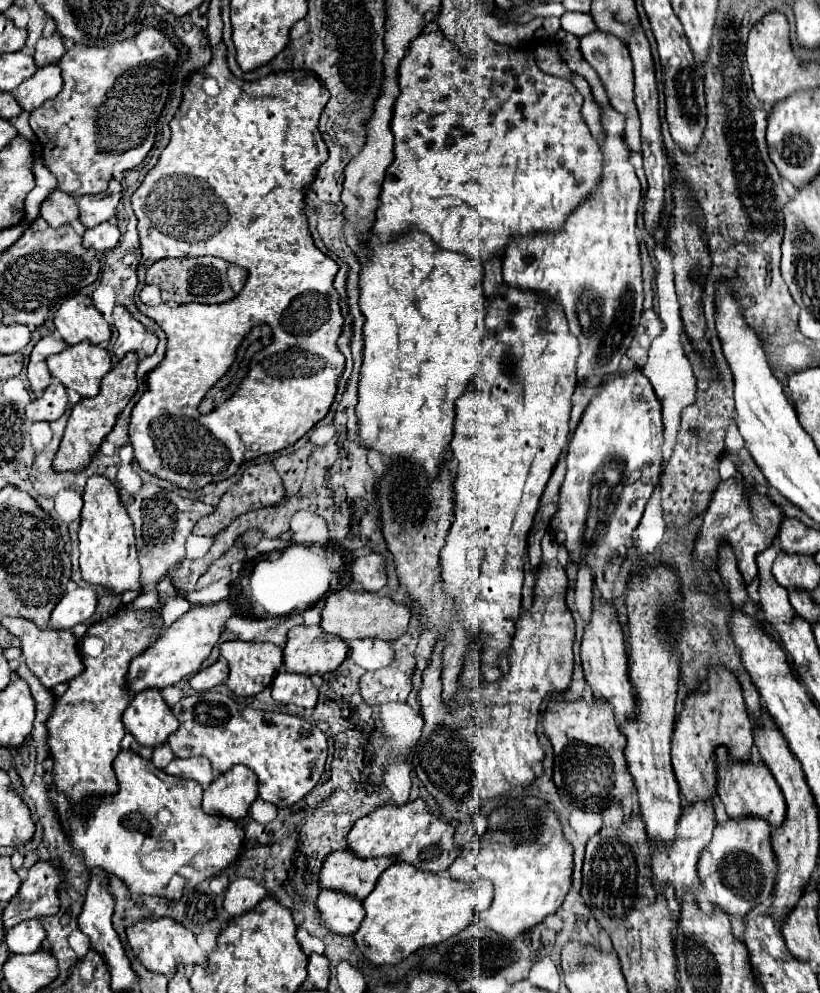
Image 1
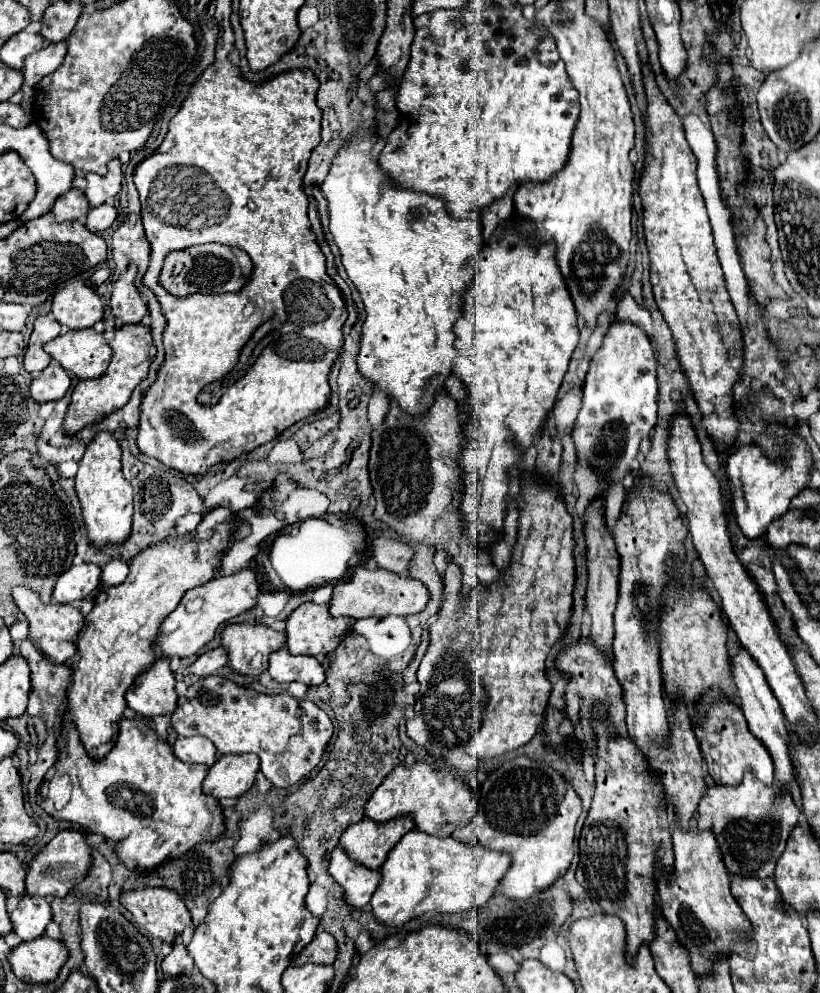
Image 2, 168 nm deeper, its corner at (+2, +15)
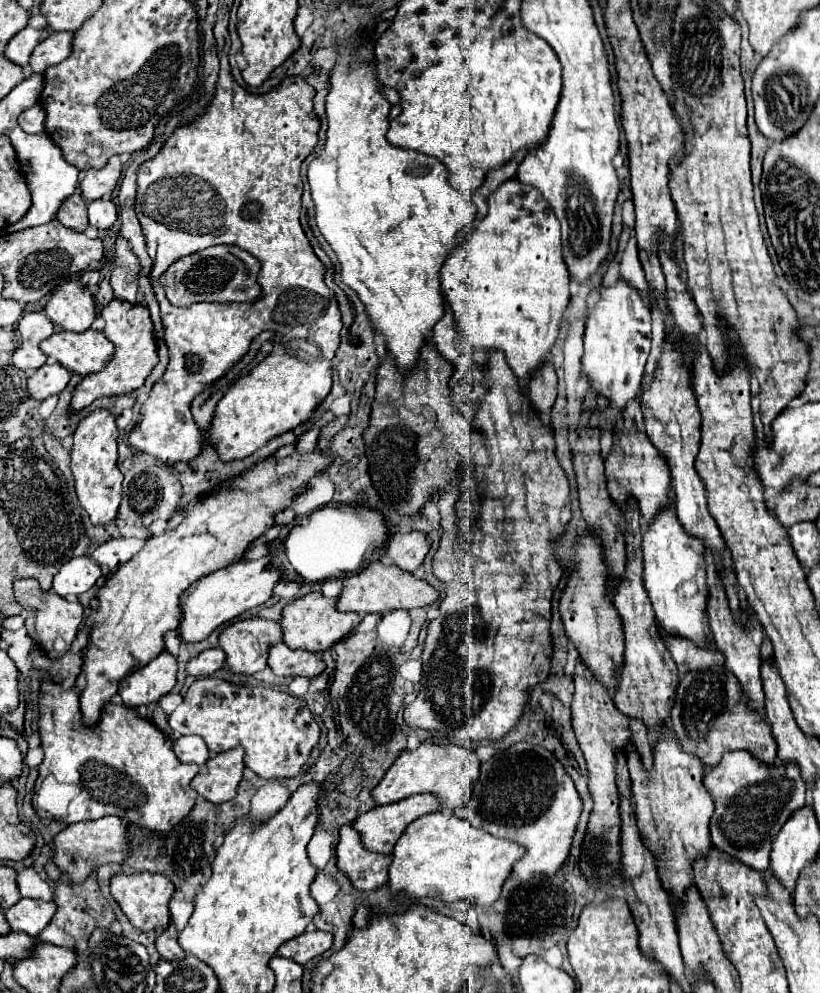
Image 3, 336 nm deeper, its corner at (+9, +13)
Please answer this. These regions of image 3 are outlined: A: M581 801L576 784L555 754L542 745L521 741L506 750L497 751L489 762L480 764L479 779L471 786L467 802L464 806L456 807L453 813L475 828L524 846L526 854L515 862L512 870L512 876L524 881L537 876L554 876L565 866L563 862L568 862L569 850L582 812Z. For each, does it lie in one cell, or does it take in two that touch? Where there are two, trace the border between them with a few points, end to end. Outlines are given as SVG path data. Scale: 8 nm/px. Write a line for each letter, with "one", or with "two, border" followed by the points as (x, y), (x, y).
A: one

